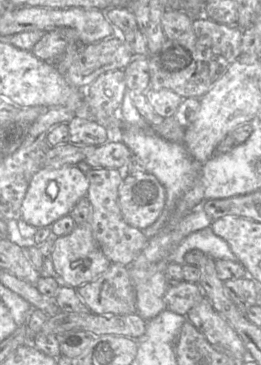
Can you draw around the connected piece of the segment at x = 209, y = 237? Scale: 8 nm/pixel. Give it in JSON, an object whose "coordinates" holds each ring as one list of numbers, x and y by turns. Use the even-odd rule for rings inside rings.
{"coordinates":[[206,227,189,234,170,254,170,262,185,264,184,256,187,252,199,250,214,260,238,261,228,243,215,235,211,227]]}

